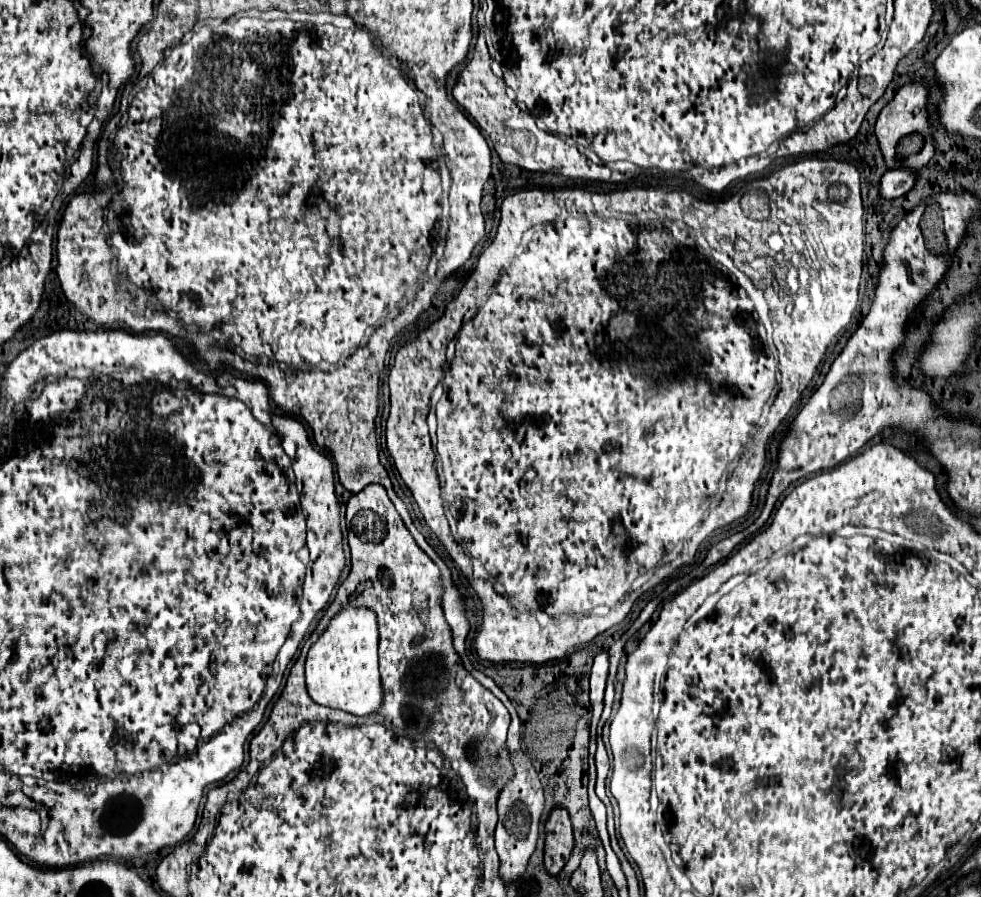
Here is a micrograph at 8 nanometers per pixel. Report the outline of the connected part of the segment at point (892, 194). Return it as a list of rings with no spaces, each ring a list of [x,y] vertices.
[[[892,169],[886,171],[880,181],[880,197],[882,199],[896,199],[906,195],[916,181],[916,173],[910,173],[908,169]]]

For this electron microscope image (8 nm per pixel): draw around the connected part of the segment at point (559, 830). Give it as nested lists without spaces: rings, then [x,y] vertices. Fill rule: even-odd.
[[[552,809],[548,821],[546,821],[546,853],[544,853],[544,865],[550,875],[558,875],[562,867],[566,865],[570,853],[574,847],[572,837],[572,825],[566,809]]]

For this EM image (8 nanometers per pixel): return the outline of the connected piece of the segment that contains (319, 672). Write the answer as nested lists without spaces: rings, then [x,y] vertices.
[[[344,609],[330,621],[326,633],[322,633],[322,637],[308,651],[306,685],[308,685],[310,697],[318,705],[342,709],[352,715],[370,715],[382,705],[384,691],[382,691],[382,681],[380,681],[380,673],[378,673],[378,623],[376,623],[374,611]]]

